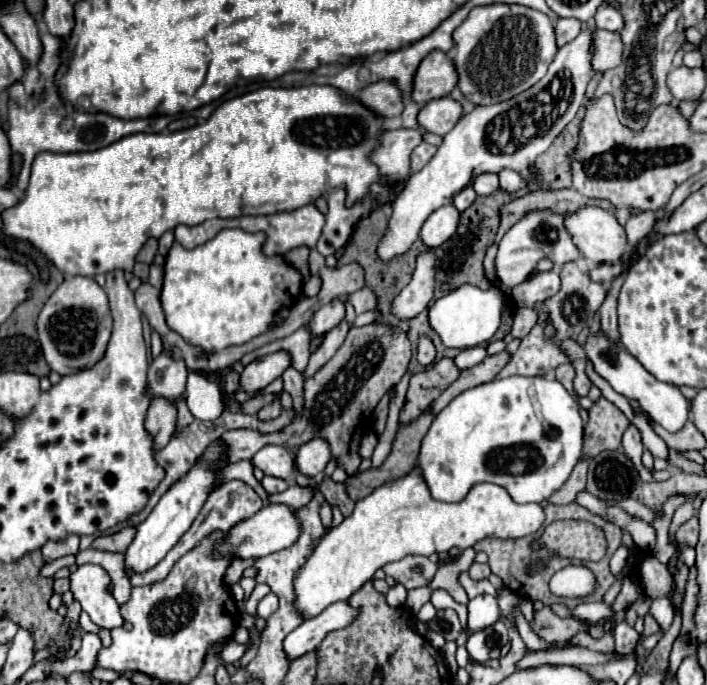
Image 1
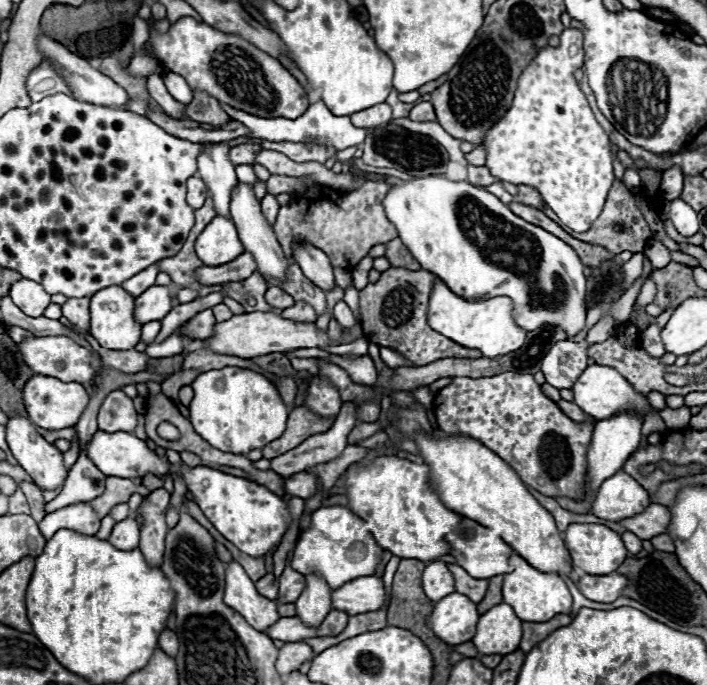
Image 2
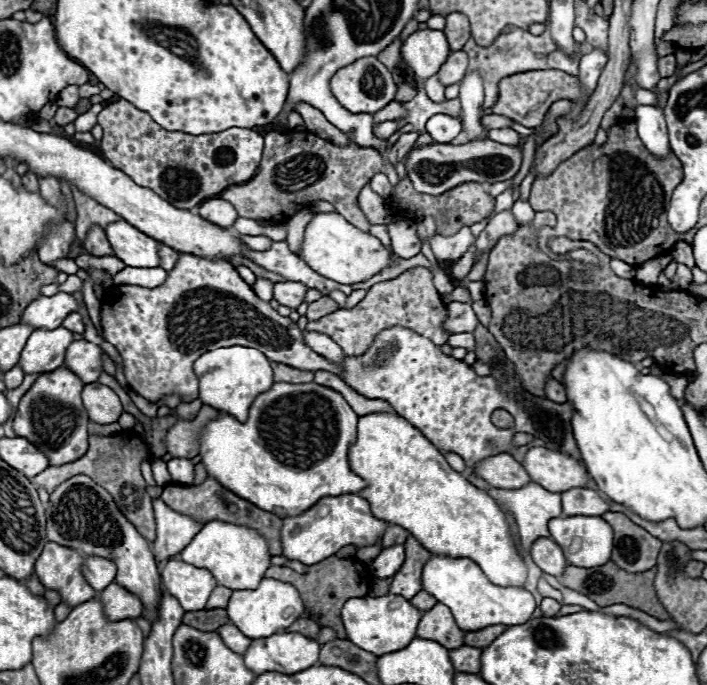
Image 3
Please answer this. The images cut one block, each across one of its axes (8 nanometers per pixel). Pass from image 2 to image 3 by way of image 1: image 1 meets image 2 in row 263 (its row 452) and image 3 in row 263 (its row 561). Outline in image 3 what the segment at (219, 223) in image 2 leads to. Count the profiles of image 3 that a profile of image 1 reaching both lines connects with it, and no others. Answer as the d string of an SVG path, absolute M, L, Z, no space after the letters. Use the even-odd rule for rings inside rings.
M120 220L108 226L108 240L116 258L132 268L156 268L160 266L160 242L142 234L128 222Z

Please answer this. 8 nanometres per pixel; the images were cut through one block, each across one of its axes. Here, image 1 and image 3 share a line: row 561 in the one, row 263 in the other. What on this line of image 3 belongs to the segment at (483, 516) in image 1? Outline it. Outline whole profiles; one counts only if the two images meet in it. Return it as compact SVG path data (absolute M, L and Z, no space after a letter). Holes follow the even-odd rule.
M316 214L306 226L300 258L324 278L340 284L358 284L366 282L384 268L394 266L396 256L376 236L372 236L370 232L360 232L340 214Z

